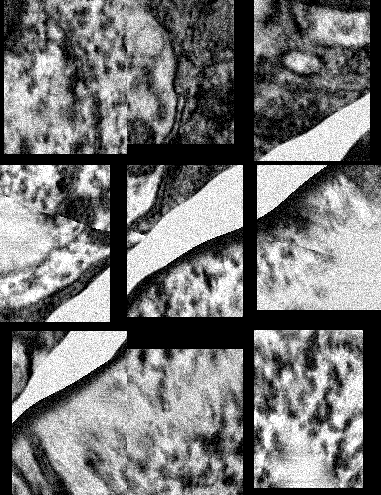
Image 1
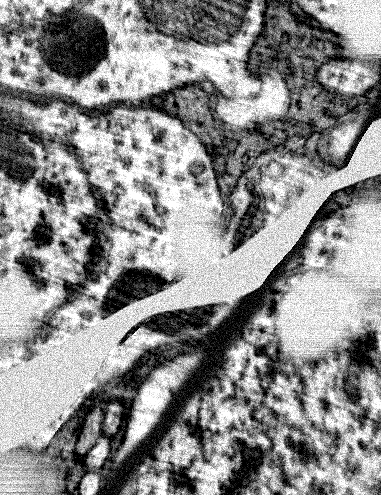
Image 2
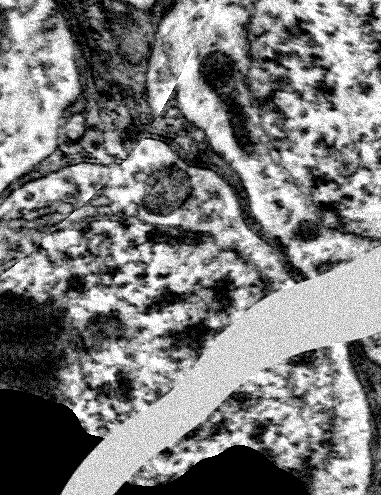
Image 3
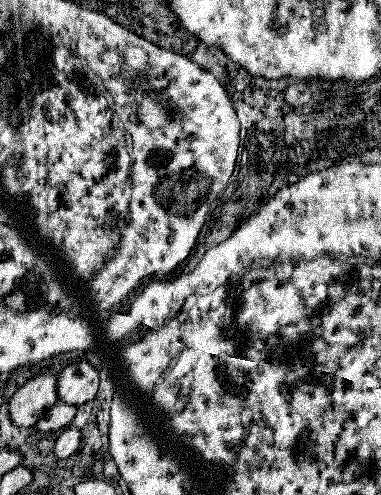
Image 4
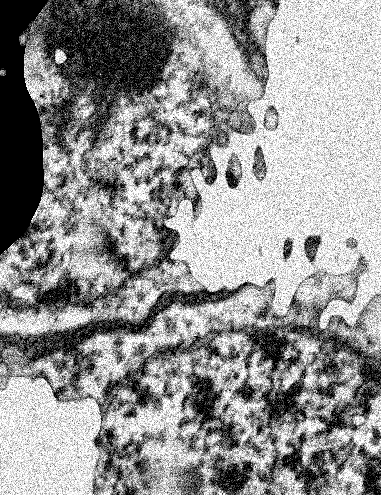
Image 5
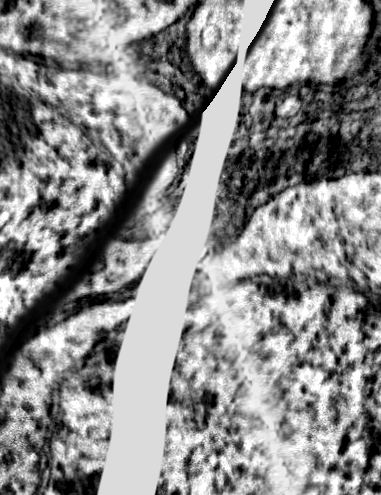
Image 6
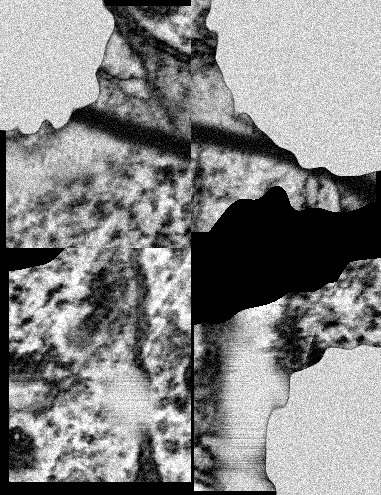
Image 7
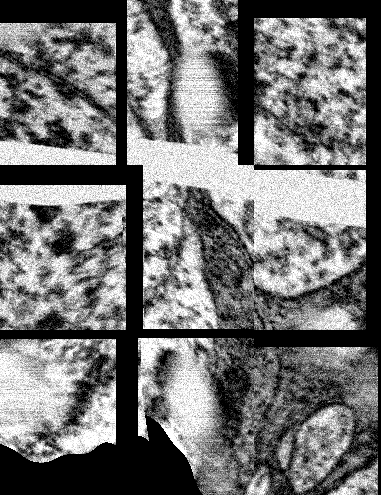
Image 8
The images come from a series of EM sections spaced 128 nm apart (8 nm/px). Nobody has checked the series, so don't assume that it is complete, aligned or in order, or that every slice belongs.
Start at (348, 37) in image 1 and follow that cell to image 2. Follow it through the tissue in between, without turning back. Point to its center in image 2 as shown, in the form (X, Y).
(349, 77)

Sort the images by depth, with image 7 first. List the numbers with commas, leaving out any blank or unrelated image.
7, 2, 8, 1, 6, 4, 5, 3

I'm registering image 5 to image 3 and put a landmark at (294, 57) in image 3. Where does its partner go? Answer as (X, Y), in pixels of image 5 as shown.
(316, 386)

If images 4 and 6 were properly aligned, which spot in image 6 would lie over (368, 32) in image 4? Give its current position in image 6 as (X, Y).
(350, 58)

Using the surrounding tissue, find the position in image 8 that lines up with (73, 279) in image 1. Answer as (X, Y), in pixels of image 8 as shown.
(171, 36)

